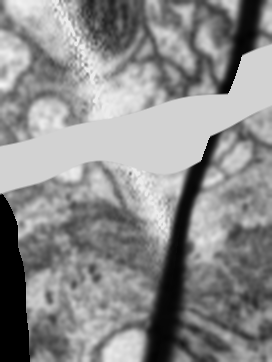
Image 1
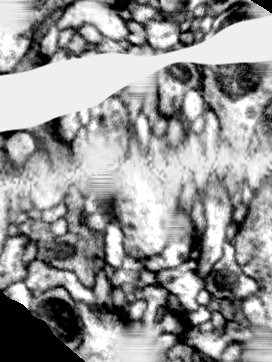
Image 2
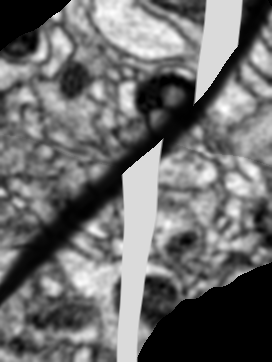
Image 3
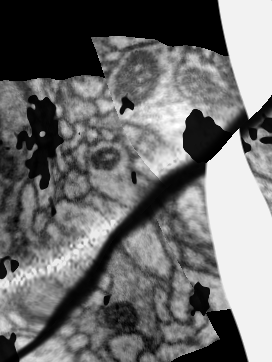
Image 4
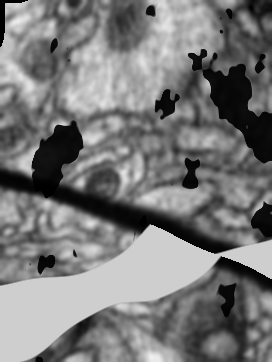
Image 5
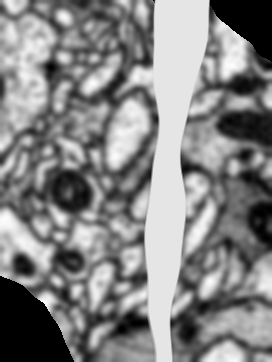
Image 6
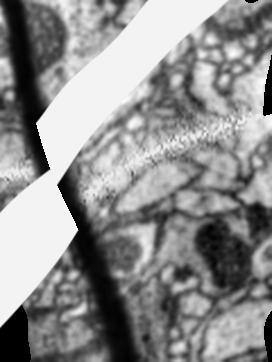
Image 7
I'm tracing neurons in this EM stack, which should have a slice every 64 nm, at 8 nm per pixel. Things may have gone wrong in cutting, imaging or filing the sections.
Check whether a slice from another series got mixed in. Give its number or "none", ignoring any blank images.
1

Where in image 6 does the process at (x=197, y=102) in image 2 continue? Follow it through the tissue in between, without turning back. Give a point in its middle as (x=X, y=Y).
(x=42, y=223)

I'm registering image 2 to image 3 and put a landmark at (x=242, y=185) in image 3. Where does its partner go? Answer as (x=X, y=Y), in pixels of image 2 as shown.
(x=90, y=25)

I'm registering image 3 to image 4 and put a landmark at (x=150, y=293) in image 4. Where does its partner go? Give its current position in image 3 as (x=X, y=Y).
(x=49, y=127)

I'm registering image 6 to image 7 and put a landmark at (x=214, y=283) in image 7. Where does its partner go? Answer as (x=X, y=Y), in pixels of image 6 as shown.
(x=271, y=147)

